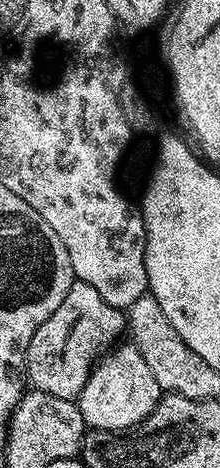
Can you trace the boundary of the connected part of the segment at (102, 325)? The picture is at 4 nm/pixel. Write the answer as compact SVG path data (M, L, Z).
M76 279L72 284L69 294L65 294L65 302L53 310L53 314L41 326L37 326L37 334L33 334L33 342L29 342L27 351L26 379L30 387L36 392L53 394L53 398L65 398L66 400L78 401L85 382L91 377L95 365L99 363L104 354L110 353L116 347L119 335L125 332L125 316L120 309L109 306L93 286L85 281Z

